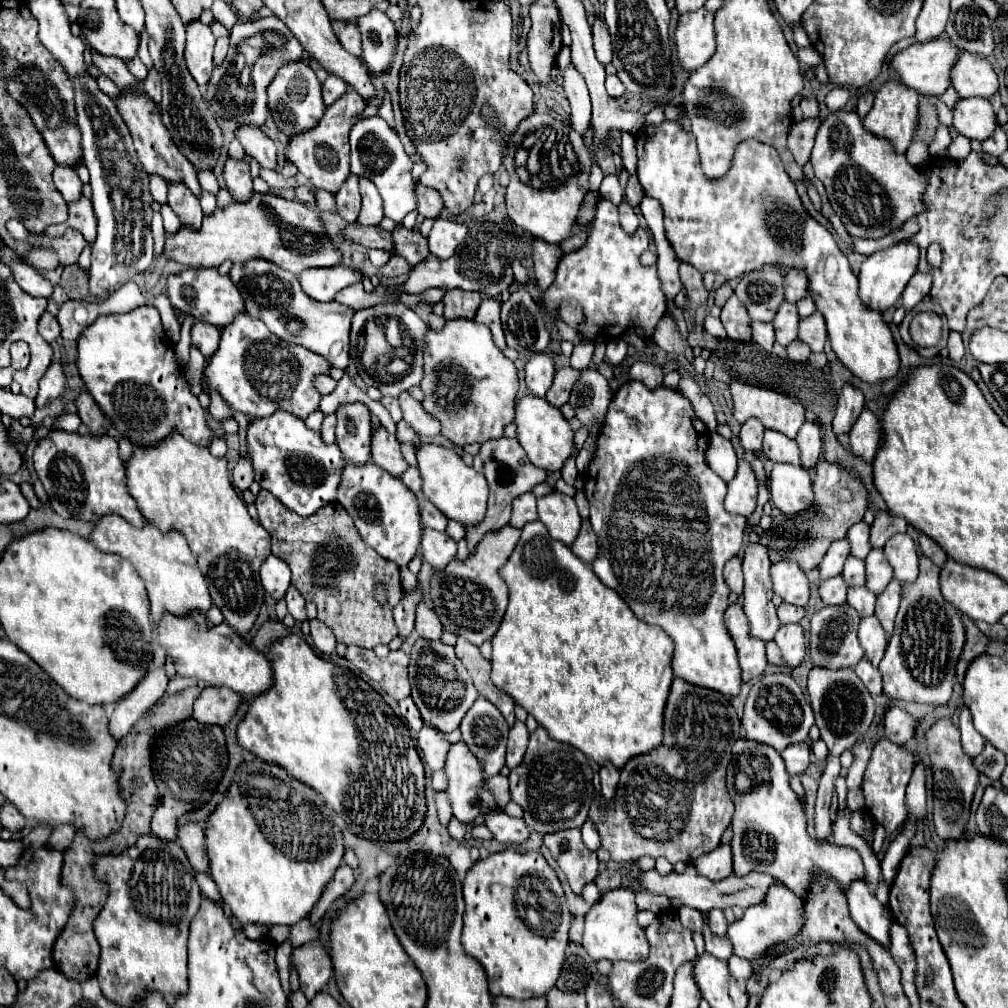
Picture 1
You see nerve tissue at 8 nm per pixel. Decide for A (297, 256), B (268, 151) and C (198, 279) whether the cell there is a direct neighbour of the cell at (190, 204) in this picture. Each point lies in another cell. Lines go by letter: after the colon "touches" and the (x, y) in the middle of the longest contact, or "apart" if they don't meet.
A: touches (192, 226)
B: apart
C: apart

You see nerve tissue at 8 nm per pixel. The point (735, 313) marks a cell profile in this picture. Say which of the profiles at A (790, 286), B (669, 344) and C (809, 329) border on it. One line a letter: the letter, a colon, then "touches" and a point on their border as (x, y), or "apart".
A: apart
B: apart
C: apart

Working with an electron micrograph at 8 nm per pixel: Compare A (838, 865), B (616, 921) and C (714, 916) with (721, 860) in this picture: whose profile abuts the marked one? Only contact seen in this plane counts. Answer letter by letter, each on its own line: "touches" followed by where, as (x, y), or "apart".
A: touches (731, 858)
B: apart
C: apart

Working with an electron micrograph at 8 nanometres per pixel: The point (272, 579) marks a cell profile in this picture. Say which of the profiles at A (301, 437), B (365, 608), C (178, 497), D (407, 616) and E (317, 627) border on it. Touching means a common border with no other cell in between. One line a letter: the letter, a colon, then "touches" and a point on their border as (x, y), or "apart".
A: apart
B: touches (286, 565)
C: touches (260, 576)
D: apart
E: apart

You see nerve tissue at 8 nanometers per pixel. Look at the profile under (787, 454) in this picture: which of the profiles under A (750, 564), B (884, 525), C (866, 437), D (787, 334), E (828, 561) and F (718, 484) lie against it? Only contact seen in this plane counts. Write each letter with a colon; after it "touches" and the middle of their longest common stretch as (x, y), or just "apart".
A: apart
B: apart
C: apart
D: apart
E: apart
F: apart

